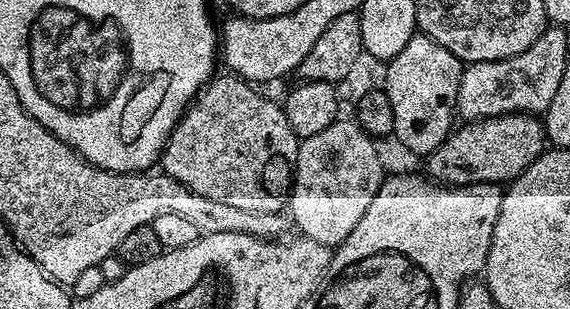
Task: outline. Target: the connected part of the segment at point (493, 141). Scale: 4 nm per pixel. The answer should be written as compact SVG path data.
M508 113L502 117L484 117L482 121L471 121L454 128L449 138L434 153L428 154L428 176L434 182L450 187L458 185L501 185L515 180L547 148L545 126L536 116L527 113Z

